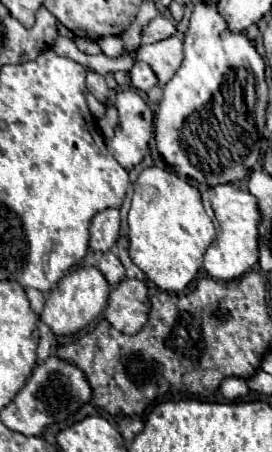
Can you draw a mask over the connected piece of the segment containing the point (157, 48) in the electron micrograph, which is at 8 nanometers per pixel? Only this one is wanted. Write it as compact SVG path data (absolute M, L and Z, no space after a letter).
M172 35L164 41L156 41L150 45L142 45L136 51L136 61L146 61L152 71L156 73L160 85L164 85L180 67L182 63L182 41L180 37Z

